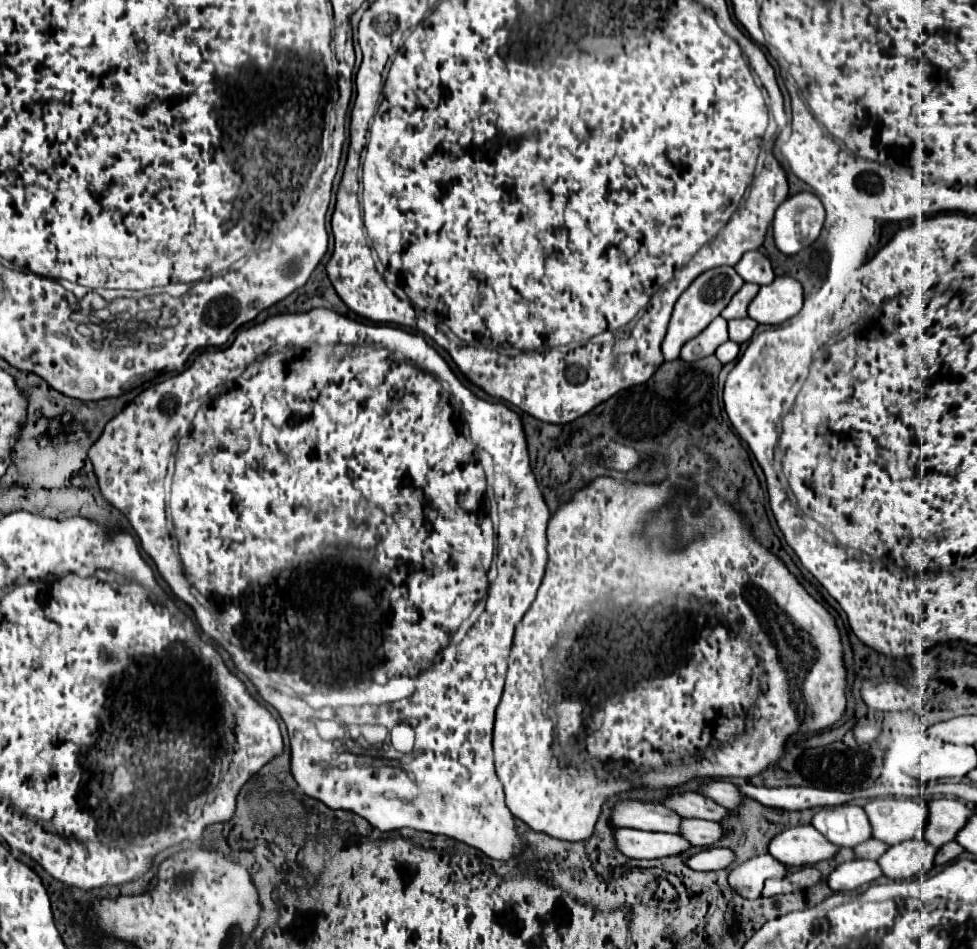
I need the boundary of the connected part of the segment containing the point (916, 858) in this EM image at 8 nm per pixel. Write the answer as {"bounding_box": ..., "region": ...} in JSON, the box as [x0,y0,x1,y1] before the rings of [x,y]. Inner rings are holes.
{"bounding_box":[877,840,937,880],"region":[[[907,840],[891,846],[877,862],[883,874],[891,880],[907,880],[921,872],[933,868],[937,848],[927,844],[927,840]]]}

